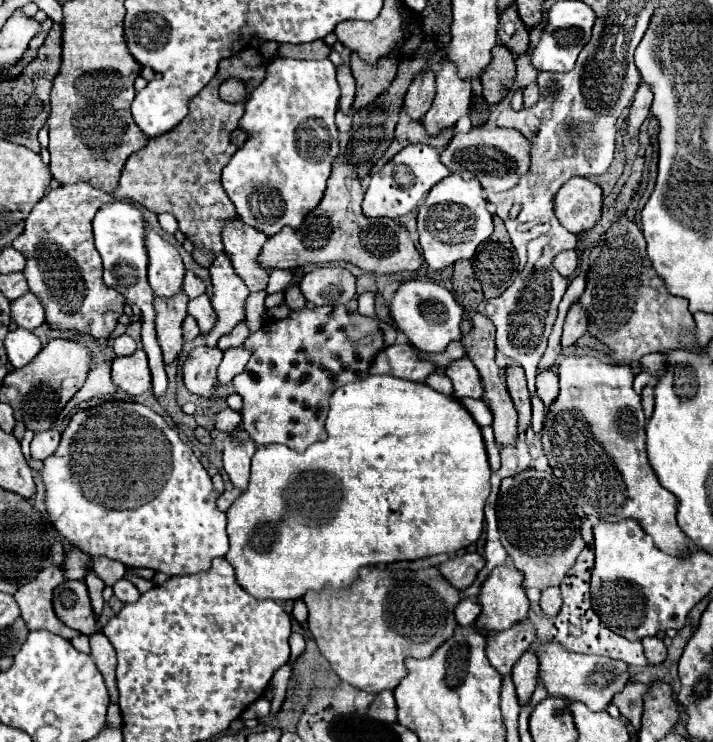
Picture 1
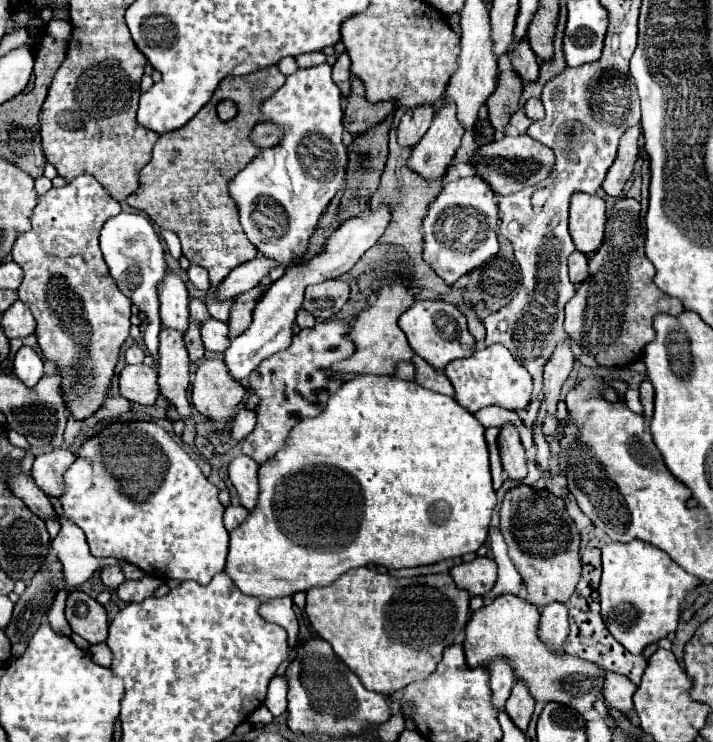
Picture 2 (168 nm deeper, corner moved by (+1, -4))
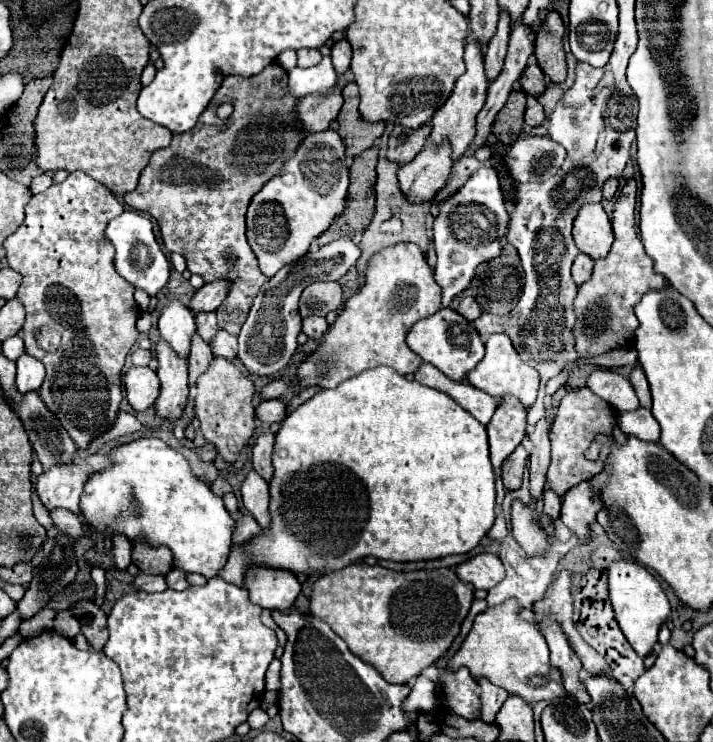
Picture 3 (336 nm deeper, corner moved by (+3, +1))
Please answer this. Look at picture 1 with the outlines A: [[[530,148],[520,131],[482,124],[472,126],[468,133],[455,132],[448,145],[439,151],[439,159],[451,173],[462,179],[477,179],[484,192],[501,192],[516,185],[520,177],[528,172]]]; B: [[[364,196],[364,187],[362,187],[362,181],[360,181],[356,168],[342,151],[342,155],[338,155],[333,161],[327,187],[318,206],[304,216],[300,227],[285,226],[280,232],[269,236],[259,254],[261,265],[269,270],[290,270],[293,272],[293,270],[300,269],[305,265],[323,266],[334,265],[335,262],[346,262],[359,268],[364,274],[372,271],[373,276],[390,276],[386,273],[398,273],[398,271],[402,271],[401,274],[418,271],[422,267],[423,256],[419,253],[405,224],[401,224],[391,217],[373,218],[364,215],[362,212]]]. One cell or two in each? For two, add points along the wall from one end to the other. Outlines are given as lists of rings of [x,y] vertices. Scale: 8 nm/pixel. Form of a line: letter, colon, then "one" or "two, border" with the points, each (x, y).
A: one
B: one

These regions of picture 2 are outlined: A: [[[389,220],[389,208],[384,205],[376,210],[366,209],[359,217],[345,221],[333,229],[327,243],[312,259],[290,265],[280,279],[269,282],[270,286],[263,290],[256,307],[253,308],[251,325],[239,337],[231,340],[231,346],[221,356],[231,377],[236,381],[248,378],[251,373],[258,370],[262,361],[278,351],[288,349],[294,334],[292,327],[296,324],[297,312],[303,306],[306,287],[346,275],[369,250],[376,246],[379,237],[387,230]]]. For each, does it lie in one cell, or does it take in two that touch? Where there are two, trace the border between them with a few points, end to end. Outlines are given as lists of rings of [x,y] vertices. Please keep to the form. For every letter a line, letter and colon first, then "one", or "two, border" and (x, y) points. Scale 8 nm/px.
A: one

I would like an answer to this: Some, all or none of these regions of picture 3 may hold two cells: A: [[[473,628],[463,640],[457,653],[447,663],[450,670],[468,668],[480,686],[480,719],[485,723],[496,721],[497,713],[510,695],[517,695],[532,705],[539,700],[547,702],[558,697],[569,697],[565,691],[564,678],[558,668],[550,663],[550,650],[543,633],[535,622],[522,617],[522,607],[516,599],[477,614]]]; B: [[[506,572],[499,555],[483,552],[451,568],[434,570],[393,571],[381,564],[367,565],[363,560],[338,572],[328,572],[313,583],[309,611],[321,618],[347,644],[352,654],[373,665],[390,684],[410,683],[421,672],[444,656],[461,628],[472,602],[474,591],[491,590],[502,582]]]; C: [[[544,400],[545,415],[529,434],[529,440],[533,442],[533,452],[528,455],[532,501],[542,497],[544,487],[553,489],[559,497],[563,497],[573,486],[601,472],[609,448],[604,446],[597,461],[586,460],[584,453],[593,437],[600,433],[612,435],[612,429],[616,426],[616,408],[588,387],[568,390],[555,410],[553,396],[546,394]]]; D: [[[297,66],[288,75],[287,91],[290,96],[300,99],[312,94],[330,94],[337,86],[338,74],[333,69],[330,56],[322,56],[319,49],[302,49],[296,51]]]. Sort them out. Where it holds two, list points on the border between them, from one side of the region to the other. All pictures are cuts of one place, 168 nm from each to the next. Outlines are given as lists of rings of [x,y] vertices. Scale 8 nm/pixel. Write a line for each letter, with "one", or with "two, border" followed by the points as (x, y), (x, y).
A: two, border (478, 679), (481, 676), (488, 678), (493, 683), (502, 687), (509, 695)
B: two, border (455, 570), (455, 574), (462, 581), (471, 584), (475, 588)
C: two, border (554, 410), (552, 412), (552, 425), (548, 433), (550, 457), (545, 476), (546, 486)
D: two, border (324, 57), (315, 65), (308, 67), (297, 66)

